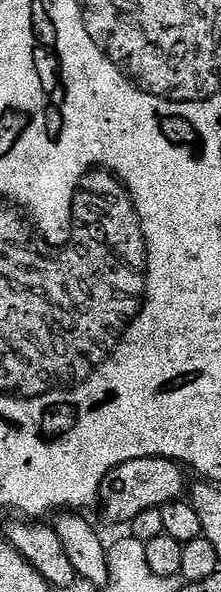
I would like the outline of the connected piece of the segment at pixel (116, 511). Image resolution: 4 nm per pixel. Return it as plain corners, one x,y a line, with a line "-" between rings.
139,458
114,468
100,485
99,501
102,506
104,502
105,516
112,522
130,524
138,512
158,510
161,506
177,501
183,495
180,493
186,490
184,474
185,467
168,458

